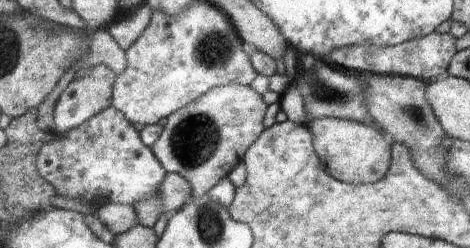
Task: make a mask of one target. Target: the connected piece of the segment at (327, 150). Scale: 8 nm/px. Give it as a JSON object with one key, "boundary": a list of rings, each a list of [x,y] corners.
{"boundary":[[[314,118],[309,127],[314,133],[314,146],[319,161],[337,180],[356,185],[373,184],[384,179],[390,171],[394,144],[376,126],[358,120]]]}

